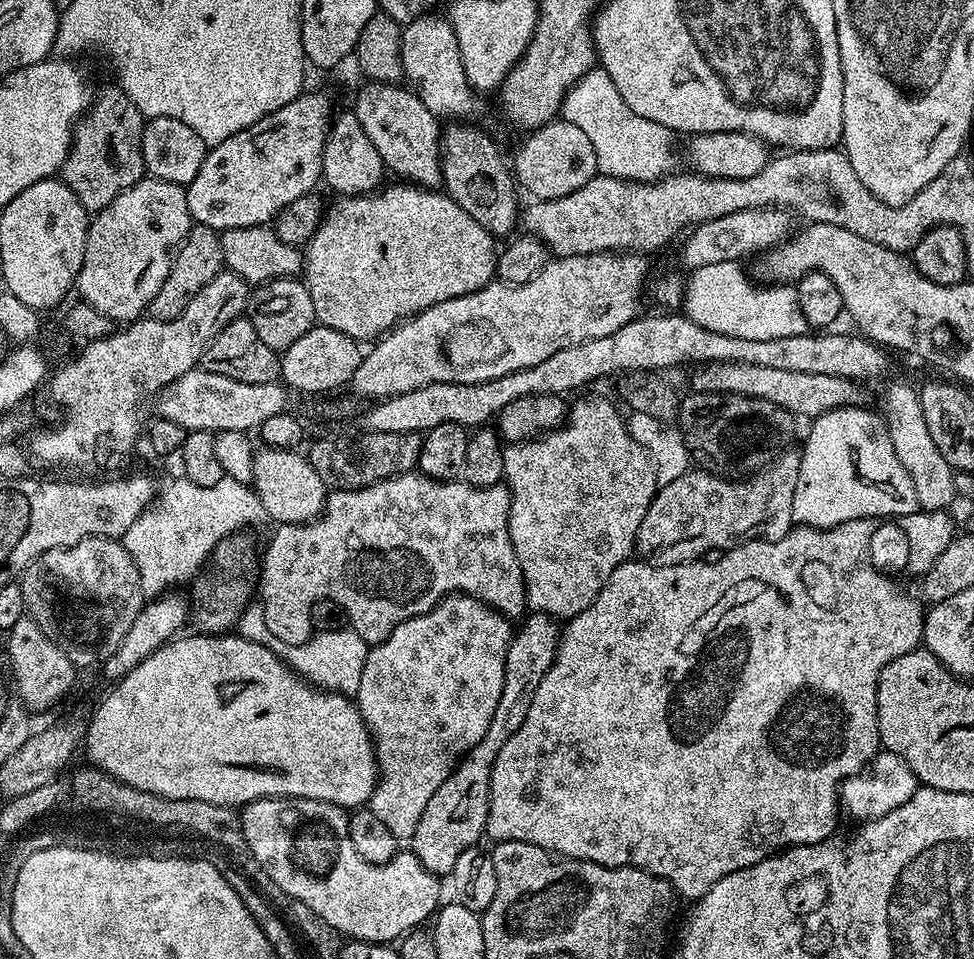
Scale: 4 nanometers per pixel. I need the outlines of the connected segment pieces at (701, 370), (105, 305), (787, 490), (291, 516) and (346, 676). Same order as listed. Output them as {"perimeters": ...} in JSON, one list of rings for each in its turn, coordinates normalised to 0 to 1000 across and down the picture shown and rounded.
{"perimeters":[[[[725,380],[714,385],[710,409],[747,409],[752,413],[770,413],[795,419],[813,431],[814,435],[837,436],[857,425],[870,425],[884,420],[884,401],[856,390],[823,390],[823,386],[795,386],[795,382],[773,380]]],[[[149,186],[125,198],[113,215],[91,228],[86,275],[77,294],[86,308],[85,316],[97,319],[116,336],[145,333],[158,307],[166,302],[178,264],[189,253],[198,233],[188,192]]],[[[813,470],[802,471],[787,488],[767,498],[748,498],[731,490],[707,490],[687,505],[678,505],[663,532],[663,540],[659,540],[659,548],[655,548],[652,575],[656,583],[667,588],[708,588],[728,578],[755,571],[765,563],[802,563],[815,548],[815,510],[819,508],[821,471]]],[[[274,465],[268,468],[268,471],[266,468],[260,474],[261,494],[258,508],[269,523],[272,539],[276,543],[283,542],[284,547],[315,546],[317,542],[323,542],[333,533],[335,508],[316,481],[315,474],[304,469],[295,471]]],[[[359,653],[347,657],[324,659],[314,669],[291,677],[290,687],[317,713],[334,722],[347,722],[350,726],[364,727],[372,711],[372,694],[376,694],[379,673]]]]}

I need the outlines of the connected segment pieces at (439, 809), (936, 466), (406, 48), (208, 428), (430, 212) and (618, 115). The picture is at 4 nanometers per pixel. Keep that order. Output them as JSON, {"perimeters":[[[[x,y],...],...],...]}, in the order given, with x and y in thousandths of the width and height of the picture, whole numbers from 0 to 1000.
{"perimeters":[[[[546,638],[537,643],[536,650],[535,655],[527,658],[526,668],[520,678],[520,707],[515,711],[515,725],[511,728],[511,736],[507,740],[507,749],[503,749],[499,765],[495,765],[495,774],[476,785],[458,815],[446,824],[446,832],[437,836],[437,845],[433,845],[433,853],[429,853],[429,861],[422,874],[421,887],[449,916],[456,914],[466,904],[474,886],[483,886],[494,879],[493,871],[498,871],[501,861],[503,811],[507,795],[515,778],[520,778],[525,767],[532,765],[532,757],[540,753],[544,732],[548,732],[548,719],[552,719],[552,711],[561,707],[561,699],[565,699],[571,688],[576,660],[572,648],[555,638]]],[[[916,400],[908,409],[908,421],[912,424],[910,441],[912,456],[918,461],[918,469],[934,498],[938,503],[941,527],[951,534],[968,534],[976,531],[982,521],[983,493],[967,478],[963,465],[959,465],[959,457],[955,457],[955,448],[951,448],[951,436],[947,436],[947,419],[945,410],[932,400]]],[[[448,16],[430,17],[414,26],[411,47],[415,83],[418,91],[435,107],[437,115],[445,117],[449,123],[485,123],[493,113],[494,101],[480,88],[475,75],[466,31],[455,16]]],[[[208,382],[187,390],[177,400],[171,400],[164,410],[163,437],[183,440],[193,450],[231,450],[244,448],[255,450],[266,447],[273,436],[281,436],[281,432],[290,432],[297,424],[297,406],[291,399],[277,398],[244,398],[240,394],[232,394],[232,390],[214,388]]],[[[423,190],[406,191],[400,193],[399,196],[397,194],[391,195],[379,203],[350,203],[348,206],[343,208],[345,210],[342,213],[338,212],[334,216],[333,226],[329,228],[326,240],[322,240],[322,244],[317,248],[314,258],[311,260],[312,282],[310,291],[318,302],[318,315],[322,315],[322,327],[325,335],[332,341],[347,344],[367,357],[375,357],[374,355],[378,355],[377,357],[385,356],[399,344],[408,341],[409,336],[414,336],[426,330],[429,325],[435,325],[450,315],[458,315],[462,311],[470,311],[484,304],[490,304],[492,300],[498,300],[500,296],[506,295],[509,288],[510,251],[478,219],[474,219],[474,215],[470,215],[470,211],[466,211],[452,198],[433,196]]],[[[618,70],[606,72],[589,91],[583,93],[577,123],[589,128],[606,144],[617,184],[668,190],[693,176],[690,175],[694,171],[694,163],[690,160],[690,137],[676,127],[659,123],[659,119],[651,119],[651,115],[643,111],[639,98],[634,98],[634,90],[630,90],[626,77],[622,77]]]]}

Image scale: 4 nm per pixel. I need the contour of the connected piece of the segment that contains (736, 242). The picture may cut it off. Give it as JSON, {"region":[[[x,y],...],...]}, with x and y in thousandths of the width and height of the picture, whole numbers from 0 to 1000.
{"region":[[[771,217],[758,219],[758,223],[745,223],[741,227],[726,229],[723,234],[714,235],[701,247],[703,250],[698,259],[698,271],[706,282],[733,277],[733,273],[763,272],[763,267],[768,267],[779,259],[789,261],[808,251],[811,245],[809,228],[810,222],[804,217]]]}

